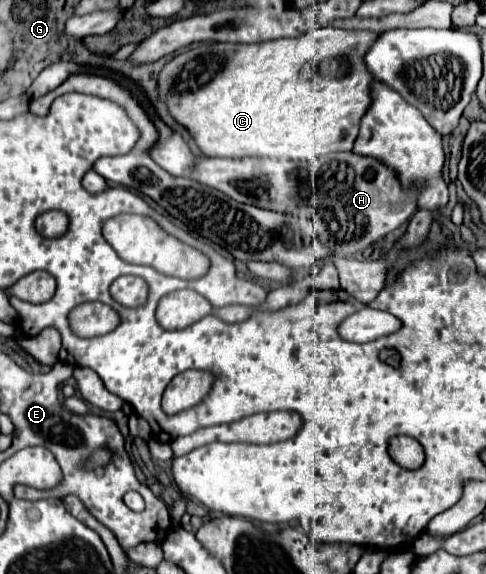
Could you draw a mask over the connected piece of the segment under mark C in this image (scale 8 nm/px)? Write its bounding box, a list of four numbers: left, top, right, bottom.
[158,27,380,159]

